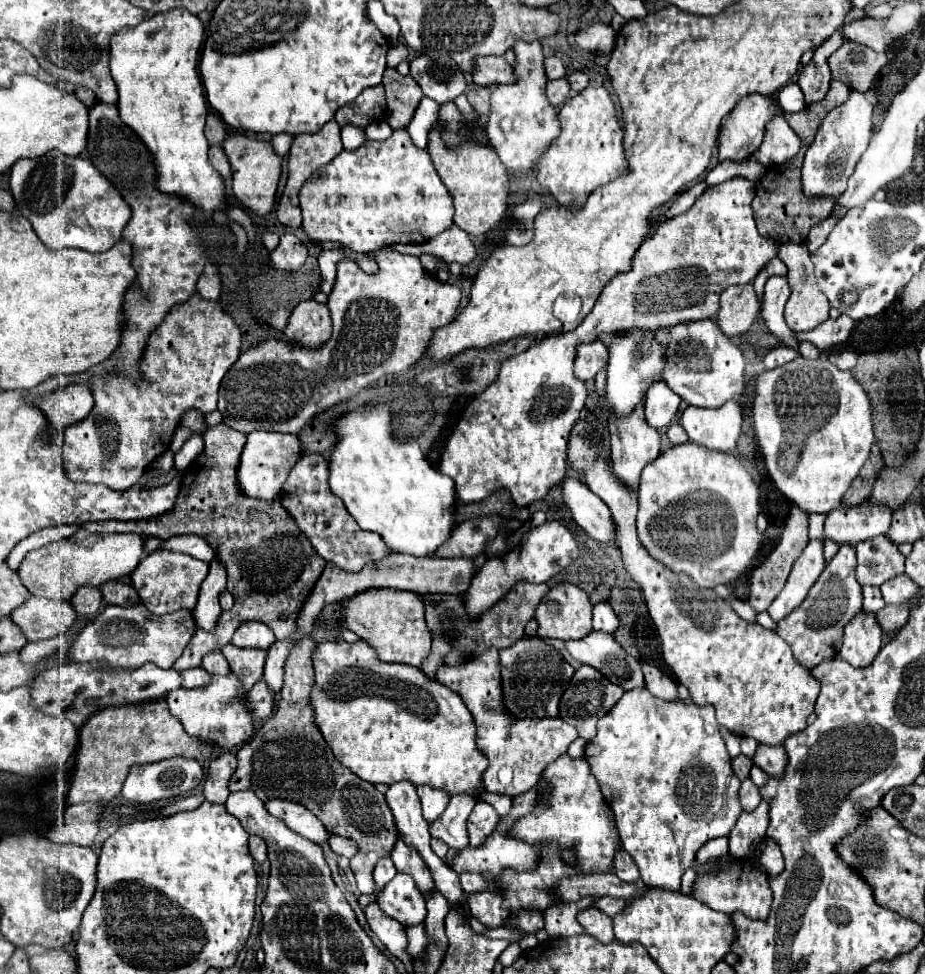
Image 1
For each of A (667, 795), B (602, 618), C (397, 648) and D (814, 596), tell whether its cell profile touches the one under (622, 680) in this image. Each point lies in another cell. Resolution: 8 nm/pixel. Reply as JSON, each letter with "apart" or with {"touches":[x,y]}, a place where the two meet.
{"A":{"touches":[635,687]},"B":{"touches":[603,632]},"C":"apart","D":"apart"}

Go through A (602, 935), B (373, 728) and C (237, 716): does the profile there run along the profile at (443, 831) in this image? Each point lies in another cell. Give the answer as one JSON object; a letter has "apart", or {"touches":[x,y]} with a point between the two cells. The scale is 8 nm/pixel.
{"A":"apart","B":{"touches":[462,794]},"C":"apart"}

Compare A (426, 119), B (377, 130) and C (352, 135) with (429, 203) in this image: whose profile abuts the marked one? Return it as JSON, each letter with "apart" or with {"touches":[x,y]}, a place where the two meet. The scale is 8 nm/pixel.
{"A":{"touches":[412,141]},"B":{"touches":[380,139]},"C":{"touches":[354,149]}}

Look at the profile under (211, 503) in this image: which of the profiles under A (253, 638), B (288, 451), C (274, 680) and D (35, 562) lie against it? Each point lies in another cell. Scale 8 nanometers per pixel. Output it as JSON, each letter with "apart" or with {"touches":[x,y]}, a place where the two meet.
{"A":{"touches":[254,621]},"B":{"touches":[238,482]},"C":{"touches":[285,639]},"D":{"touches":[114,532]}}

